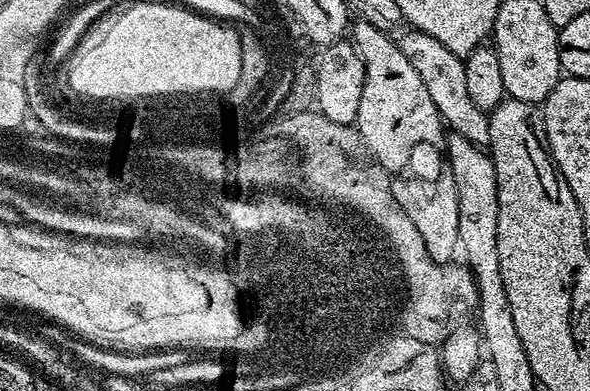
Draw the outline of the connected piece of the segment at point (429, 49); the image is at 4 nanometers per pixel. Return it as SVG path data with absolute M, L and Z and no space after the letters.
M415 29L407 30L395 36L396 44L402 57L406 57L406 61L414 65L418 77L422 77L422 85L426 85L426 93L430 93L430 101L434 101L444 125L451 132L466 137L466 141L475 147L487 148L490 141L489 112L478 109L478 105L474 105L474 100L470 98L470 92L466 89L464 59L450 53L442 41Z

